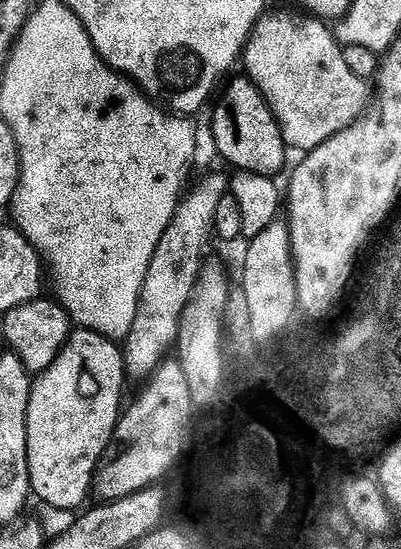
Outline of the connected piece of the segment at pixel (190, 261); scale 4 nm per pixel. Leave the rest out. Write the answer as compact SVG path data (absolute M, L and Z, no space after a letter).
M210 173L207 177L200 178L195 183L194 190L190 194L187 192L179 200L178 209L164 231L162 242L156 247L156 255L152 255L148 275L142 284L138 314L124 342L127 378L149 378L169 354L166 352L175 348L181 313L189 301L197 276L200 275L202 259L208 249L206 244L212 241L216 211L220 211L220 199L228 195L230 182L229 176Z

